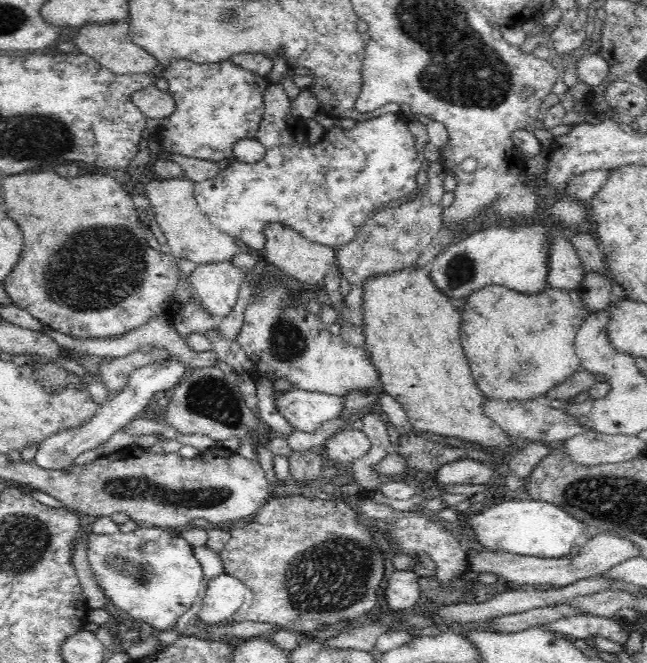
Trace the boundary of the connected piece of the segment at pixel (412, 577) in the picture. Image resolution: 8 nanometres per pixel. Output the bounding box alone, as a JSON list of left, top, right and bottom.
[384,571,424,610]

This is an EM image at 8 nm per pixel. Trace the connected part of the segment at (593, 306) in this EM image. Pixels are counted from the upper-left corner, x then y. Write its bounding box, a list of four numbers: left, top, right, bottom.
[578,272,615,313]

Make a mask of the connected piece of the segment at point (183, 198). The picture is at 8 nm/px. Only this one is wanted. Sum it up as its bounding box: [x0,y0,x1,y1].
[144,177,243,265]

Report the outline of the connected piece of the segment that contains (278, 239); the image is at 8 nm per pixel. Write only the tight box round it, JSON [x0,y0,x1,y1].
[263,223,337,289]

